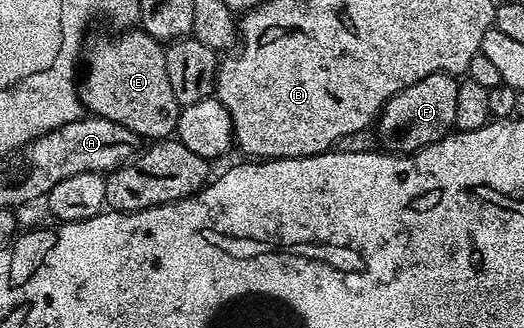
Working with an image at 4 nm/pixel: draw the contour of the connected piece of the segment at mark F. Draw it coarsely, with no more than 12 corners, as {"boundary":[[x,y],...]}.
{"boundary":[[452,74],[388,98],[375,123],[382,147],[416,154],[454,129]]}

